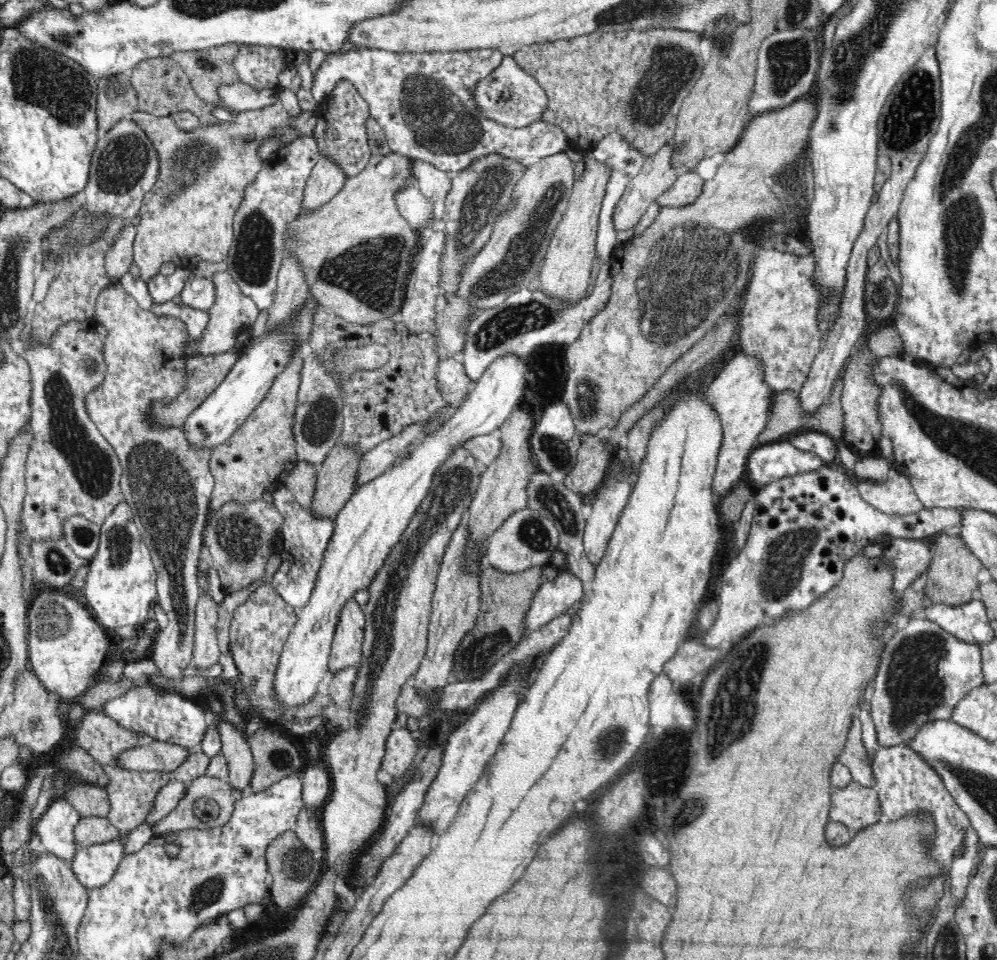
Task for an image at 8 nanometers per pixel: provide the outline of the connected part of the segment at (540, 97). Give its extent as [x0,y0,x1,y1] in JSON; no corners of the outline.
[474,56,548,128]

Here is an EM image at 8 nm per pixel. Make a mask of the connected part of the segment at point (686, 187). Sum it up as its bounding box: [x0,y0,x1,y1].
[658,171,704,208]

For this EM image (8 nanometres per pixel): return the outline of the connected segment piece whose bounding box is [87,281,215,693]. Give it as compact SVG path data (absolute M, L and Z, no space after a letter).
M114 282L110 286L106 286L98 298L96 298L96 310L94 310L95 320L100 320L100 323L106 328L108 334L108 340L106 340L106 350L104 350L104 364L106 364L106 378L104 378L104 386L102 390L98 390L96 394L92 394L87 400L87 412L90 415L90 419L96 423L98 430L104 435L104 438L114 447L116 451L117 458L119 459L123 474L120 482L122 490L125 496L125 502L128 503L134 512L134 518L138 521L137 527L142 533L142 538L146 543L146 546L150 549L150 556L152 557L153 565L156 566L156 595L158 595L157 605L164 609L166 615L168 615L168 625L160 629L158 637L156 638L156 643L154 644L154 649L152 654L149 657L156 668L158 668L158 675L162 678L168 680L170 684L170 690L172 692L178 692L178 684L172 682L172 680L182 680L184 678L184 673L182 670L186 670L190 664L193 663L193 654L194 654L194 638L196 634L196 606L199 604L199 577L197 576L197 566L199 565L199 560L203 555L203 534L205 531L205 526L207 525L208 516L208 504L210 504L210 494L214 490L214 478L211 474L211 459L212 459L212 449L200 447L199 449L194 449L194 445L188 441L186 433L184 433L184 426L178 425L177 427L160 427L160 425L152 425L148 422L148 414L151 405L155 401L162 401L162 403L172 403L184 390L187 386L186 377L187 377L187 361L191 357L200 357L201 352L197 348L196 340L189 337L189 331L187 330L186 324L181 322L178 317L168 317L168 315L156 315L149 310L144 310L140 308L140 305L131 294L128 294L121 283Z

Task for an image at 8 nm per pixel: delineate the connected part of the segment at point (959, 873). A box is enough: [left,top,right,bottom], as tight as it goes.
[952,830,981,904]

